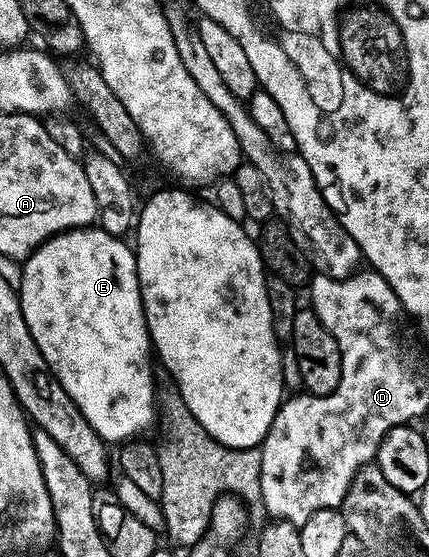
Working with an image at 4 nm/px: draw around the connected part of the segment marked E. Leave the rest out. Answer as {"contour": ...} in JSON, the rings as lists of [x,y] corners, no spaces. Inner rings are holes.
{"contour":[[[99,225],[80,226],[76,230],[64,230],[61,234],[47,238],[33,254],[23,259],[24,271],[20,274],[18,281],[18,293],[22,304],[22,316],[26,320],[26,328],[30,328],[30,336],[34,336],[34,344],[42,352],[46,364],[51,368],[53,376],[62,384],[66,396],[74,400],[74,404],[86,416],[90,428],[98,432],[98,436],[103,438],[105,443],[123,444],[129,440],[140,436],[143,430],[148,430],[158,418],[158,406],[156,401],[156,380],[154,377],[154,351],[152,348],[152,338],[148,335],[148,321],[144,315],[144,305],[140,295],[140,281],[136,271],[136,251],[131,245],[124,243],[123,237],[101,230]]]}

